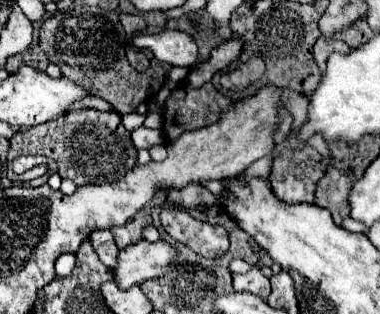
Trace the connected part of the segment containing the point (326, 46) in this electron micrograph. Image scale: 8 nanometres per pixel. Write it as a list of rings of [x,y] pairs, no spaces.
[[[321,37],[317,43],[315,43],[315,61],[319,65],[319,69],[323,71],[323,65],[327,61],[327,57],[333,53],[333,51],[341,51],[341,53],[349,53],[350,48],[345,42],[335,39],[329,39],[329,37]]]

